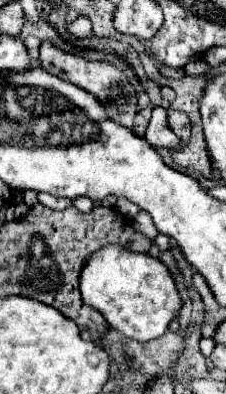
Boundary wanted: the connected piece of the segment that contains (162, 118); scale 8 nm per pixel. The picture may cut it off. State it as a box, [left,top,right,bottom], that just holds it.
[146,107,178,151]

